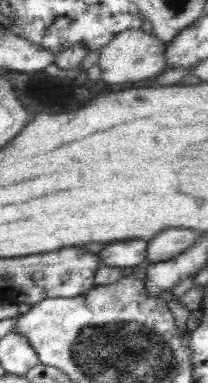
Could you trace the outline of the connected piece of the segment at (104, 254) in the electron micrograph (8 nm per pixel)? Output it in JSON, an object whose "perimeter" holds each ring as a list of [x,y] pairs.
{"perimeter":[[[128,239],[110,243],[100,253],[101,263],[112,267],[135,267],[146,264],[148,241],[145,239]]]}

